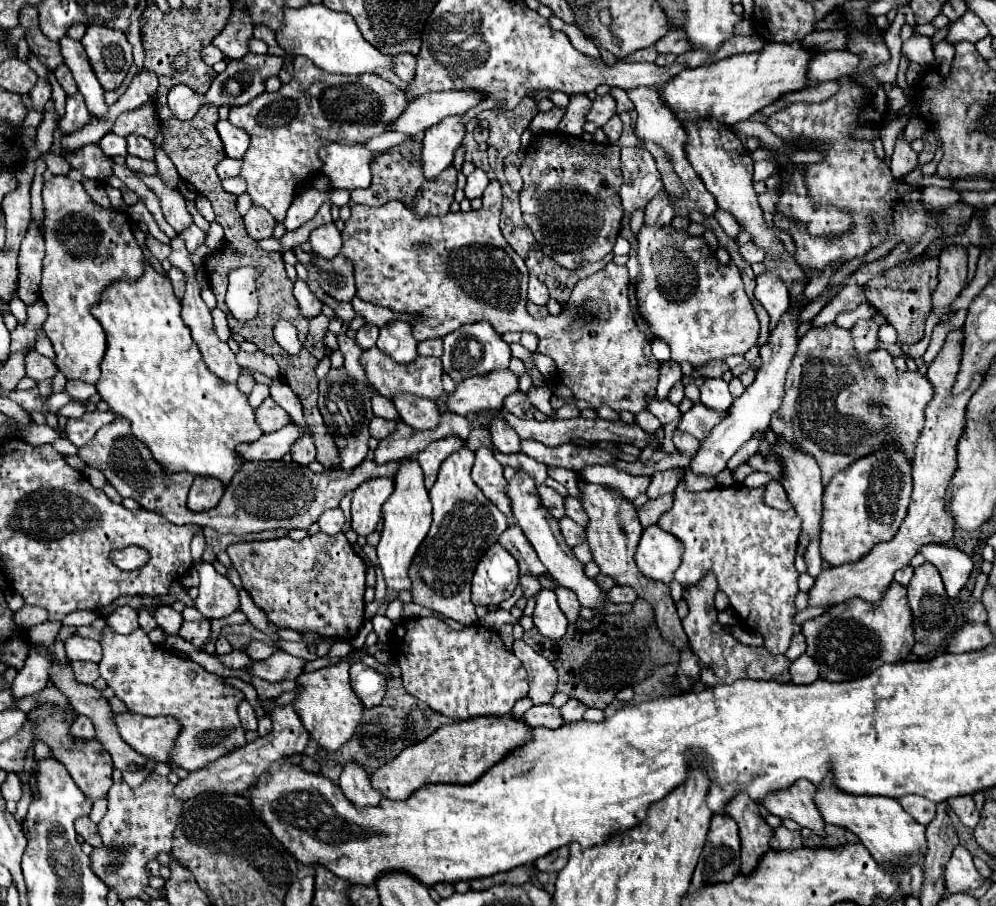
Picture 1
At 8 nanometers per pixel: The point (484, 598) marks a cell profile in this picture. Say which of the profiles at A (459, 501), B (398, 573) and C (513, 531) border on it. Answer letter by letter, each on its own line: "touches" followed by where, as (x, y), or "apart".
A: touches (473, 574)
B: apart
C: touches (511, 556)

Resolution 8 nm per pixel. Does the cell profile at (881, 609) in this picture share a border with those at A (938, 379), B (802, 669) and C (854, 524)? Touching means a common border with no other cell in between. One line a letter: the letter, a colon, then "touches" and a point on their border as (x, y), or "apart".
A: touches (862, 598)
B: touches (815, 662)
C: apart

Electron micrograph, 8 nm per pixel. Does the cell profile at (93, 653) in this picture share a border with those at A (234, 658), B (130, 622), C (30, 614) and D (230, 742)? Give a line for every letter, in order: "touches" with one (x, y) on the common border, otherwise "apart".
A: apart
B: apart
C: apart
D: touches (102, 652)

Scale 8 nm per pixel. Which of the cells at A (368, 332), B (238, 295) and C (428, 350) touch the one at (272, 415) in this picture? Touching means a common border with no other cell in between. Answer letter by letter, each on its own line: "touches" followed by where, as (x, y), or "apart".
A: apart
B: apart
C: apart

